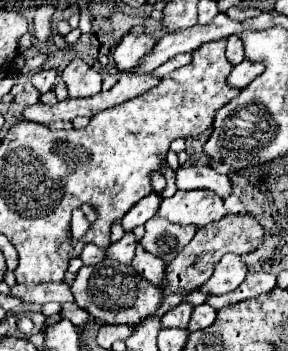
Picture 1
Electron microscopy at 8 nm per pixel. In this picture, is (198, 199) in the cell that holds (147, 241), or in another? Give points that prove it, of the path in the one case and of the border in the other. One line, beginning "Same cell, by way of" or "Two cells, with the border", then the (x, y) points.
Two cells, with the border (156, 215), (165, 218), (166, 220), (172, 221), (174, 224), (180, 226), (194, 225), (198, 228)

